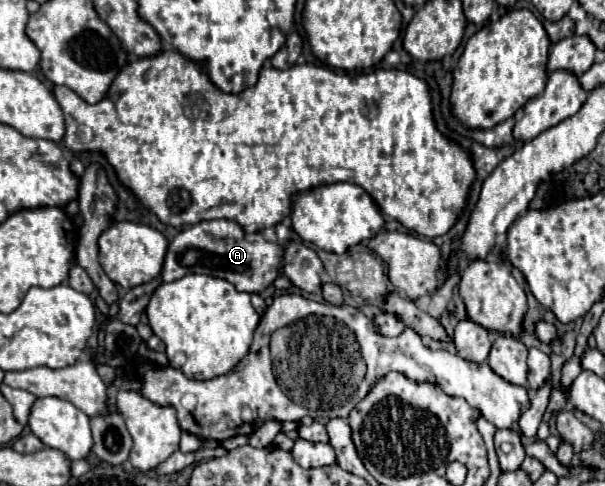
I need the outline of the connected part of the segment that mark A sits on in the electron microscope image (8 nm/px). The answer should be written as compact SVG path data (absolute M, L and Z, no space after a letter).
M228 219L200 221L198 225L182 229L168 245L160 281L170 283L188 273L206 273L230 281L238 291L260 293L282 269L282 247L266 241L260 233L246 233L238 223Z

